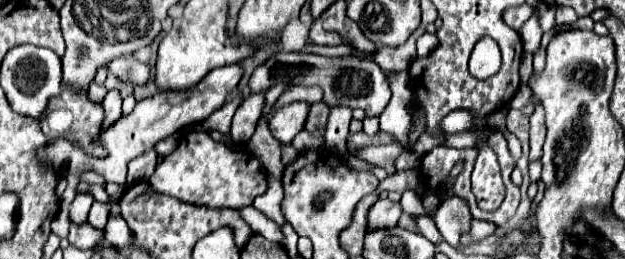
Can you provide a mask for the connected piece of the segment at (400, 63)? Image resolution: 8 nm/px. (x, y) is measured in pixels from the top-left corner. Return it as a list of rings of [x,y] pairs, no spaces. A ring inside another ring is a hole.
[[[415,32],[403,46],[399,48],[381,48],[379,54],[373,58],[373,62],[377,62],[379,66],[383,66],[385,72],[389,70],[407,70],[411,60],[417,56],[415,54],[415,40],[417,40],[419,32]]]

